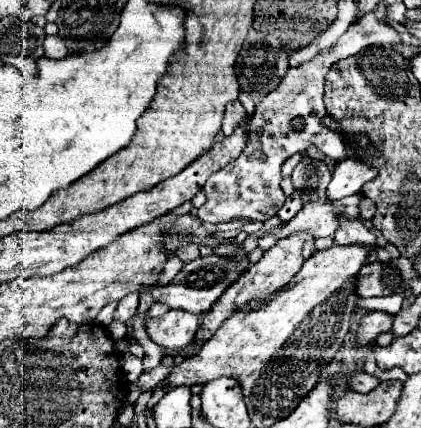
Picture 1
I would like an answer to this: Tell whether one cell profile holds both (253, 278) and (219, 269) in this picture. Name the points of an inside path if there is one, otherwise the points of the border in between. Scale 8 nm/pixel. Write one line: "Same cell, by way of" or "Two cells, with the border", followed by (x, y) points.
Two cells, with the border (211, 308), (224, 294), (224, 291), (229, 286), (232, 286), (232, 283), (235, 283), (236, 279), (239, 279), (239, 276), (247, 270), (249, 264)

